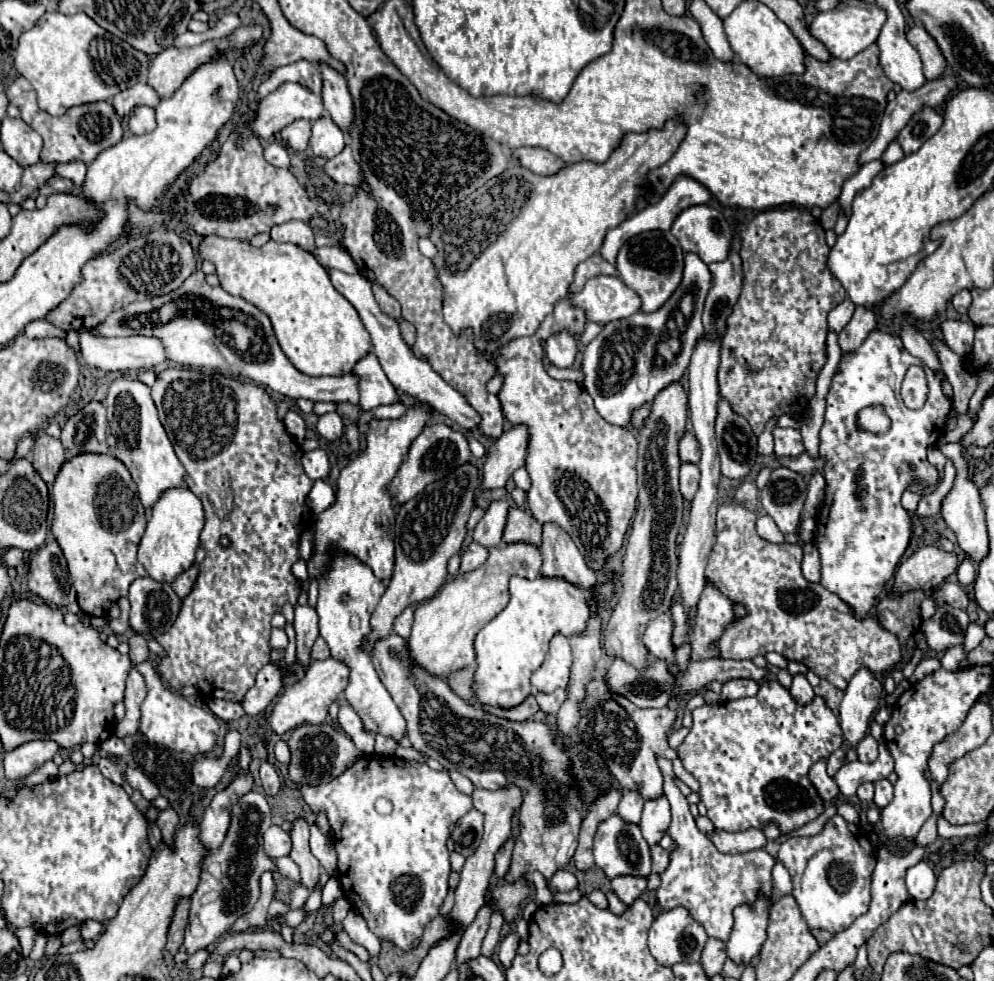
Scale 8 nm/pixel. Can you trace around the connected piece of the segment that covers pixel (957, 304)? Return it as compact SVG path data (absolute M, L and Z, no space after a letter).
M960 290L958 294L954 294L954 298L952 298L952 306L956 308L956 312L960 312L960 314L964 314L966 310L968 310L968 306L970 306L970 292L968 290Z

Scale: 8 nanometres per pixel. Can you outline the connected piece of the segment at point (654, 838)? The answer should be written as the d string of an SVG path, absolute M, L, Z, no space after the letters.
M662 794L658 798L646 800L644 812L642 812L642 820L640 820L640 828L642 828L642 834L644 834L646 842L650 846L658 844L662 840L662 836L666 834L668 826L670 826L670 804L668 804L668 798Z

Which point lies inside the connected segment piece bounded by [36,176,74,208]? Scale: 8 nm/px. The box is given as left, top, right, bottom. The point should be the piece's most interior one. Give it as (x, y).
(57, 184)

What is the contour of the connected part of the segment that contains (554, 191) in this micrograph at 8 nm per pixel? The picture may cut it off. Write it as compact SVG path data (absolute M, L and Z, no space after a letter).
M674 118L674 120L668 120L664 124L664 128L652 128L652 130L646 130L646 132L628 132L624 134L622 142L618 144L618 148L614 148L614 152L610 154L610 158L602 164L598 162L574 162L574 164L568 164L564 166L562 170L558 170L556 174L550 174L550 176L540 176L540 174L534 174L532 170L524 168L524 166L518 166L518 164L510 164L508 170L504 170L504 174L488 180L482 188L478 188L476 192L472 192L468 198L464 198L462 202L458 202L452 210L448 210L448 214L444 214L442 222L436 226L436 230L432 230L430 234L430 240L438 246L438 254L434 258L434 264L438 268L438 278L440 282L444 284L444 320L448 322L448 326L454 330L454 332L460 332L464 328L472 328L474 330L474 342L476 342L476 348L480 352L494 352L498 350L504 342L512 340L512 338L518 338L518 336L532 336L536 332L536 328L540 326L540 322L546 318L546 314L552 312L554 308L554 302L564 298L568 294L568 286L574 278L574 270L580 262L584 262L584 258L596 254L602 246L602 240L608 232L608 228L614 228L618 226L622 220L626 220L626 216L630 216L634 210L636 210L636 202L640 198L640 184L646 184L646 176L650 170L666 164L672 154L678 150L680 142L684 140L684 134L686 134L686 124L680 120L680 118Z

